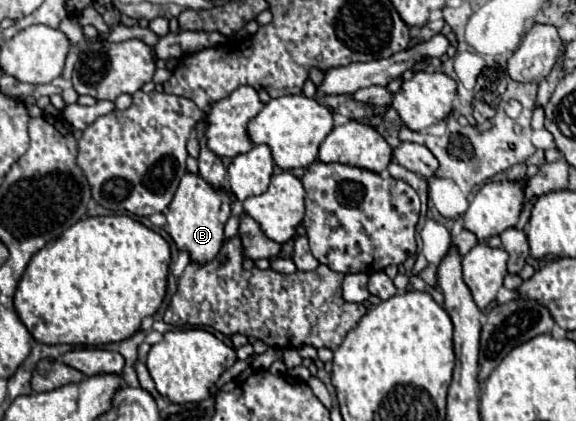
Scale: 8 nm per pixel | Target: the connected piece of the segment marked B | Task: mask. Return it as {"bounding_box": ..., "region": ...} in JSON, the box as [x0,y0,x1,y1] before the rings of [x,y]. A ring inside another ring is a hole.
{"bounding_box":[163,173,231,265],"region":[[[185,173],[171,205],[165,211],[167,221],[165,221],[163,229],[171,235],[175,247],[179,251],[187,251],[189,259],[193,263],[205,265],[205,263],[213,261],[223,247],[223,227],[225,227],[227,219],[231,217],[229,203],[231,203],[231,195],[227,191],[213,189],[199,175]]]}

